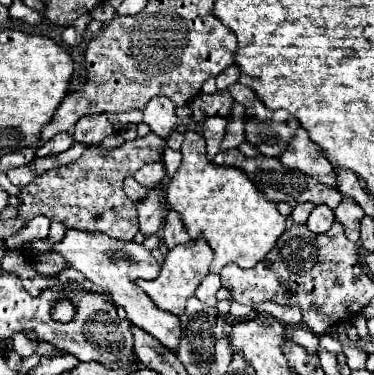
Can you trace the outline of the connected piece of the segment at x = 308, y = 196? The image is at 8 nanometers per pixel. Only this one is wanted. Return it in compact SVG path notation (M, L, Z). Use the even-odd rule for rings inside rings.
M229 149L229 151L219 151L213 161L217 165L229 165L229 167L241 169L257 185L257 189L261 193L265 193L265 199L269 199L273 203L285 201L289 205L297 205L297 203L307 203L309 201L313 205L327 205L327 207L335 209L341 203L341 199L343 199L343 195L337 189L325 187L317 179L313 179L309 175L303 175L297 169L289 169L289 167L281 165L281 161L277 157L255 157L255 159L249 159L241 151Z

